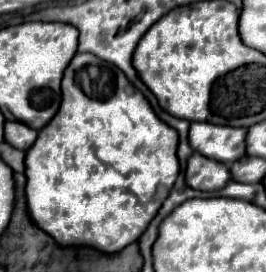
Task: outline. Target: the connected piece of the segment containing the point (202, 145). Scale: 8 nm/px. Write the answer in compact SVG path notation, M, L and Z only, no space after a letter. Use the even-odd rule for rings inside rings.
M192 123L190 125L190 145L196 153L222 163L234 163L246 155L244 151L244 127L212 125L212 123Z

